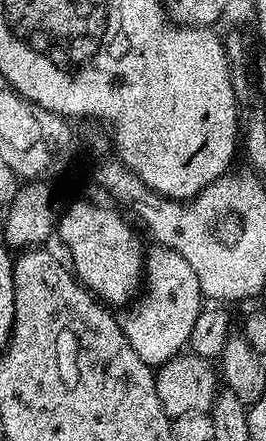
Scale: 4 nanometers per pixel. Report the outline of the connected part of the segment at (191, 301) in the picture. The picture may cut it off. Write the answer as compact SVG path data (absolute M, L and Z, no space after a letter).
M167 246L152 247L145 254L141 293L126 307L127 315L122 315L121 325L129 344L133 344L133 352L137 352L147 366L158 368L190 343L193 324L197 324L205 299L197 284L197 272L189 268L185 256Z

